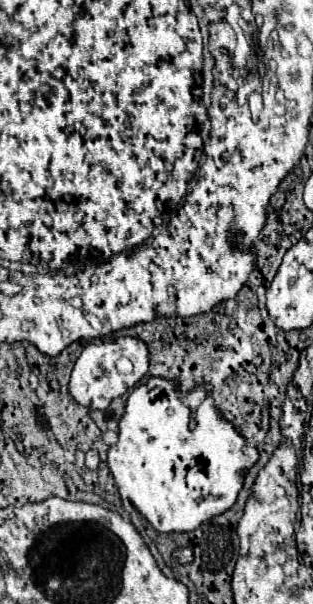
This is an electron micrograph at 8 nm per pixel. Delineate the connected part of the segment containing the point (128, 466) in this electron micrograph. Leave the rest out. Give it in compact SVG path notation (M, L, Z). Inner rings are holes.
M153 377L135 387L127 399L125 415L119 421L119 441L109 447L107 457L121 499L131 501L159 533L193 531L203 521L231 509L243 487L241 473L251 469L259 459L259 451L249 447L227 419L219 417L211 397L207 397L195 411L185 407L179 397L183 397L183 393L179 393L169 379Z

